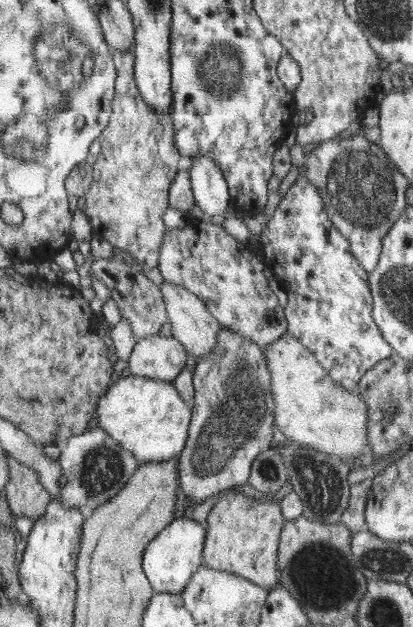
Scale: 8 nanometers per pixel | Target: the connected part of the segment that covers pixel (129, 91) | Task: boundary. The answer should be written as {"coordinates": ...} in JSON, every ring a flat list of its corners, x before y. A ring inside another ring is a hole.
{"coordinates":[[113,49,115,66,118,69,116,82,116,95,114,98,114,114,111,123,103,131,101,138,101,151,93,165,94,180,86,199,83,212,89,218,92,227,92,236,105,240,118,251,131,252,139,264,147,271,156,273,160,263,160,253,168,232,163,214,170,207,170,192,174,178,179,172,179,150,175,146,175,125,169,113,163,113,151,107,143,98,135,78,135,53,134,49,121,51]]}

